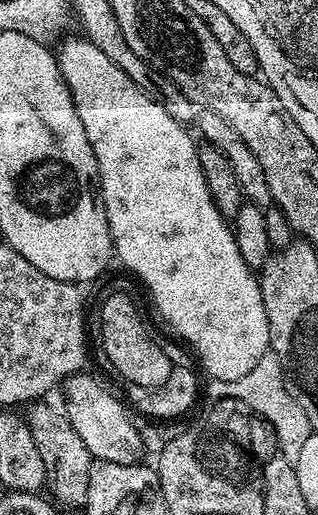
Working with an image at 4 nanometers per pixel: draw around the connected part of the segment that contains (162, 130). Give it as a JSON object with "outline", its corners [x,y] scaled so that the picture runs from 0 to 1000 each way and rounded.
{"outline":[[[270,74],[248,76],[208,80],[192,89],[189,101],[182,93],[182,118],[195,151],[220,175],[233,206],[245,214],[258,252],[270,252],[270,268],[283,268],[283,283],[296,291],[296,307],[308,315],[308,338],[314,340],[308,371],[314,388],[327,394],[327,414],[352,456],[362,503],[368,507],[377,503],[465,557],[465,567],[478,573],[494,602],[503,604],[506,617],[500,616],[500,619],[601,678],[623,707],[632,707],[657,722],[651,728],[664,736],[745,738],[761,734],[761,726],[786,726],[786,718],[799,718],[799,709],[811,705],[811,695],[824,695],[824,687],[836,687],[849,680],[849,633],[836,625],[836,594],[824,586],[824,563],[808,530],[786,517],[774,517],[774,509],[761,509],[761,493],[748,493],[739,449],[723,441],[720,429],[673,400],[673,392],[660,384],[660,369],[648,369],[648,346],[635,346],[635,322],[623,315],[623,299],[616,297],[619,274],[604,272],[601,260],[591,258],[594,250],[582,243],[535,229],[535,221],[522,221],[522,214],[509,214],[509,206],[497,206],[497,198],[484,198],[484,190],[472,190],[431,163],[409,159],[409,151],[396,151],[396,144],[384,144],[384,136],[371,136],[371,128],[358,128],[358,120],[346,120],[346,113],[333,113],[333,105],[321,105],[321,97],[308,97],[308,89],[296,89]]]}

